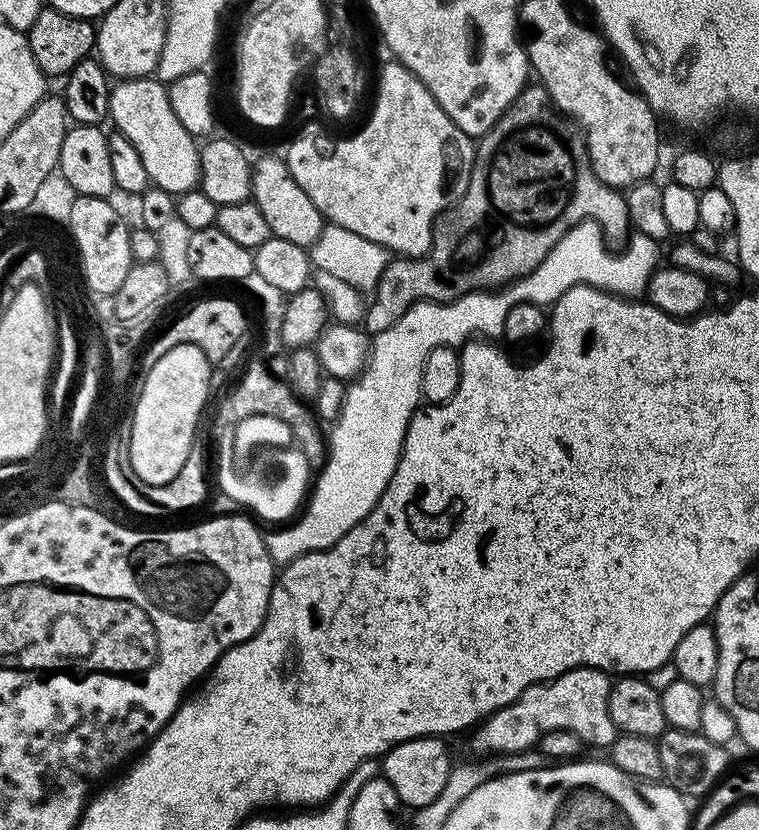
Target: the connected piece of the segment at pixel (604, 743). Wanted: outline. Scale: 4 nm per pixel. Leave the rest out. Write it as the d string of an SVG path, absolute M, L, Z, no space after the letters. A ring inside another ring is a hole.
M575 668L558 678L546 680L543 684L530 686L513 704L508 704L483 721L471 733L473 734L472 740L484 752L517 756L520 752L533 751L539 745L540 739L550 730L570 730L582 737L585 745L608 748L616 741L618 735L614 722L610 718L610 706L608 705L608 695L611 689L609 673L602 672L598 668Z

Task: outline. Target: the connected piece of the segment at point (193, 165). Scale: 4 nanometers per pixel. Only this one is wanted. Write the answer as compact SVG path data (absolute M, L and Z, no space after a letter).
M155 78L120 80L112 84L110 110L115 131L130 138L146 166L149 181L171 194L183 194L195 189L200 182L200 149L197 141L178 122L170 107L167 87Z

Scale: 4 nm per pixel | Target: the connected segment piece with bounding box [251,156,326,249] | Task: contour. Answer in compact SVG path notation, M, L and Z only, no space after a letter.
M264 156L260 161L255 161L252 169L251 199L258 206L258 210L262 210L273 236L286 238L286 242L294 242L294 246L311 249L318 234L322 234L326 223L324 216L318 206L314 206L310 198L306 198L306 190L302 190L302 186L294 182L287 159Z

